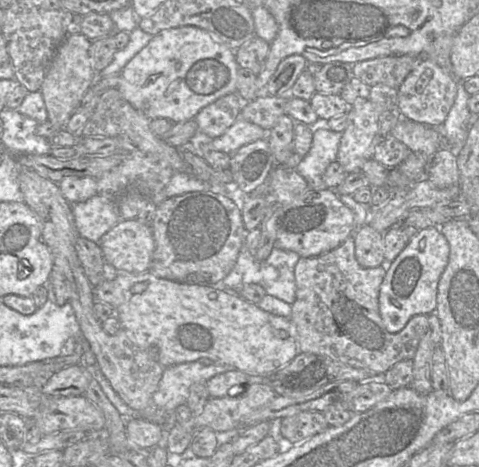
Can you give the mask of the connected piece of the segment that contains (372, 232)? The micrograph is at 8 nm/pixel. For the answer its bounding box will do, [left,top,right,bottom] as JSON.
[352,225,386,268]

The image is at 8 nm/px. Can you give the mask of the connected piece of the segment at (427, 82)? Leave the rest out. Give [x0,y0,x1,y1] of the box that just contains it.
[397,56,457,127]

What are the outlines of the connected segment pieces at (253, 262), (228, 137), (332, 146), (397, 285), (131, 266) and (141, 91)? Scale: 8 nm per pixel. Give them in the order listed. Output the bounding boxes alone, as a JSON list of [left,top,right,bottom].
[[211,246,300,305],[210,118,269,156],[295,118,342,189],[379,227,449,332],[97,218,155,273],[116,26,240,123]]

